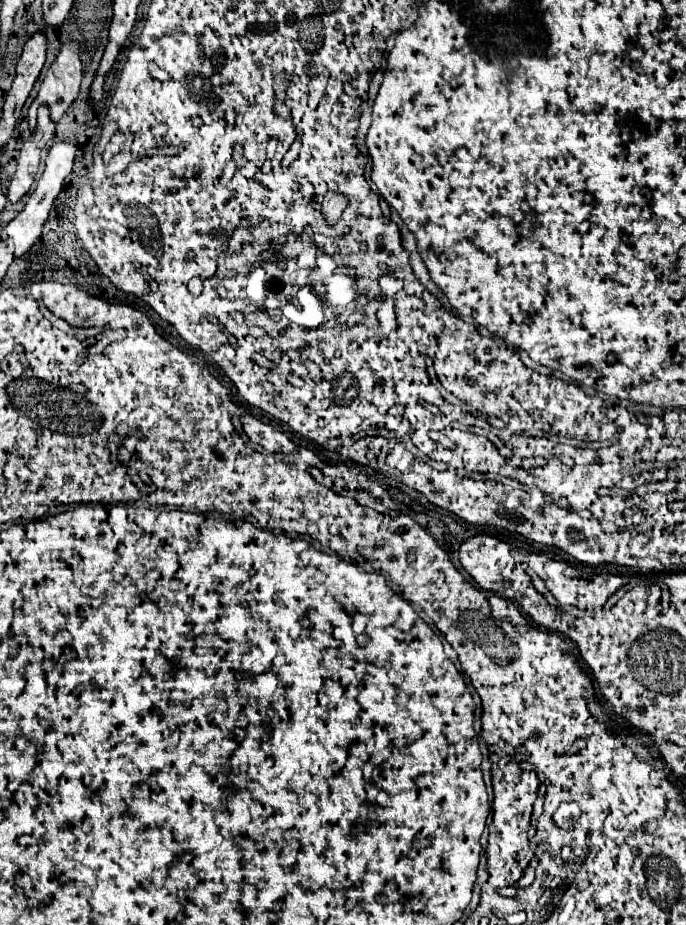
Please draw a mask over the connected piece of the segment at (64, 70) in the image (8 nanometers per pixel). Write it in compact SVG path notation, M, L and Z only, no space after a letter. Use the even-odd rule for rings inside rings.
M68 40L62 44L58 58L50 66L44 82L40 84L38 96L28 112L30 132L36 130L36 108L46 102L52 110L52 120L58 122L70 104L76 100L82 82L82 64L80 64L80 44Z

